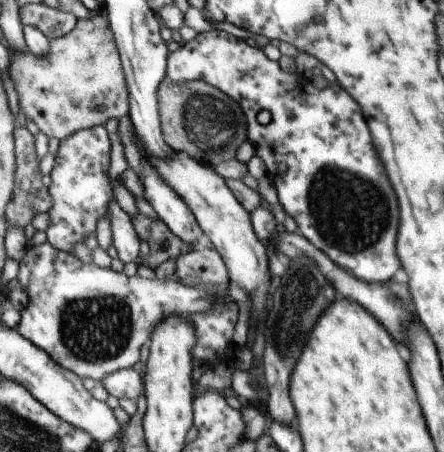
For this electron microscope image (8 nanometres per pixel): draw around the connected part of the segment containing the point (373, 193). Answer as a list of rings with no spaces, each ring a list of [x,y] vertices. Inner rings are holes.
[[[222,30],[198,33],[178,51],[169,52],[166,75],[176,82],[203,80],[235,100],[246,117],[247,141],[255,146],[256,156],[264,161],[267,175],[276,186],[281,207],[297,223],[298,233],[357,279],[367,283],[391,281],[395,271],[401,267],[395,253],[399,203],[389,177],[385,175],[385,167],[373,149],[361,107],[347,90],[337,88],[335,83],[325,89],[314,88],[308,74],[283,71],[277,58],[267,58],[258,45],[249,46],[245,40]],[[262,109],[267,109],[272,115],[267,125],[257,122],[257,113]]]

